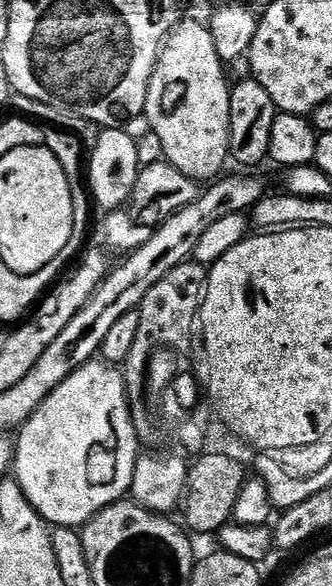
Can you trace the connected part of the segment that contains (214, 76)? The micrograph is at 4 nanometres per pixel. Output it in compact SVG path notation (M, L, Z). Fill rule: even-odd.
M182 19L178 21L168 41L165 42L157 66L151 75L151 83L147 91L144 120L149 120L148 128L163 143L164 160L196 183L209 183L222 176L221 168L225 160L230 160L229 128L231 127L231 111L229 110L230 82L225 82L226 66L221 56L215 51L215 43L209 34L208 24ZM169 97L173 100L174 109L165 109L169 105Z

